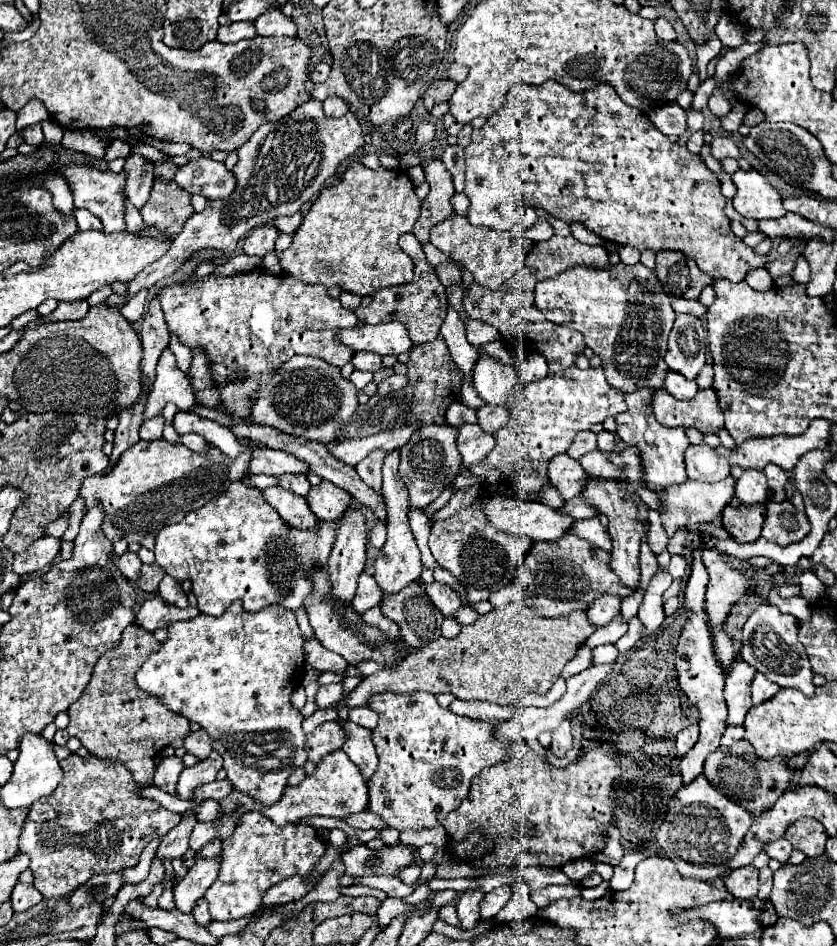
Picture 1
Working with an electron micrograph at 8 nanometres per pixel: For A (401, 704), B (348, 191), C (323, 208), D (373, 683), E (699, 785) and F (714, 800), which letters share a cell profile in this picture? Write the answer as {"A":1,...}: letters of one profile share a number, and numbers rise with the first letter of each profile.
{"A":1,"B":2,"C":2,"D":3,"E":4,"F":4}

